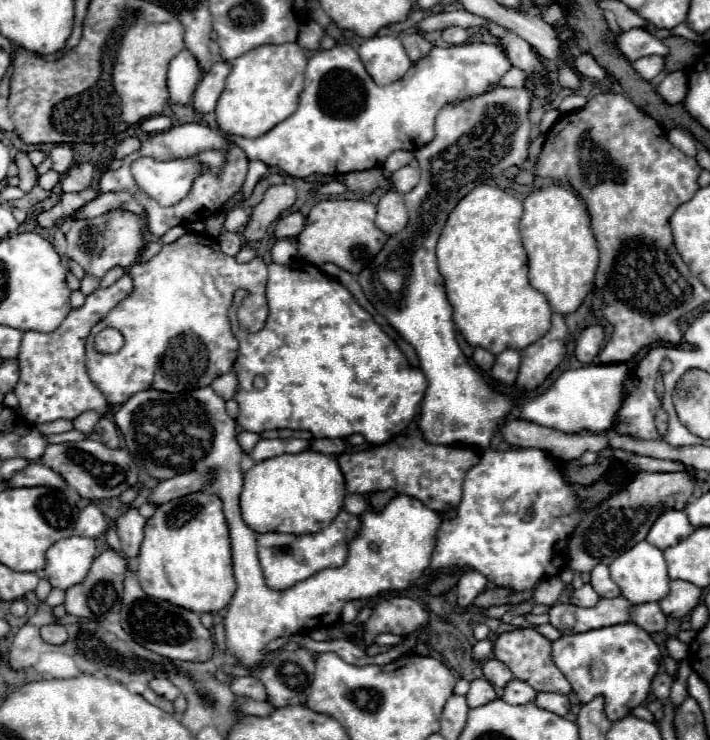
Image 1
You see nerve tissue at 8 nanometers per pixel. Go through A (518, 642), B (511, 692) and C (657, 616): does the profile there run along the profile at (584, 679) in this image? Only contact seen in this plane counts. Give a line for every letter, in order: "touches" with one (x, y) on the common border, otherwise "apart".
A: touches (559, 667)
B: apart
C: touches (642, 628)

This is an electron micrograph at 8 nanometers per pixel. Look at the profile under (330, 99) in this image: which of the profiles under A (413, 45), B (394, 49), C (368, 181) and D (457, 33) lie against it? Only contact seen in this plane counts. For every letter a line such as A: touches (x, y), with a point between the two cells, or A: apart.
A: touches (425, 55)
B: touches (370, 74)
C: touches (361, 170)
D: touches (456, 44)

